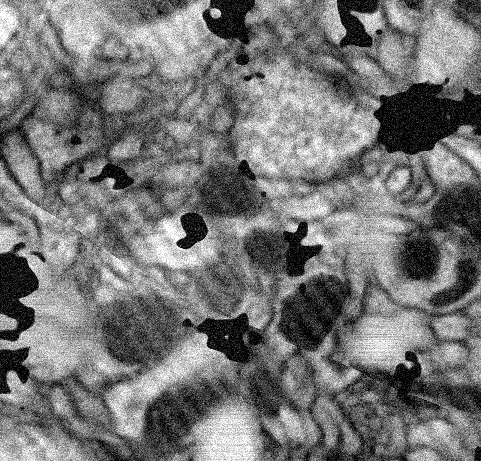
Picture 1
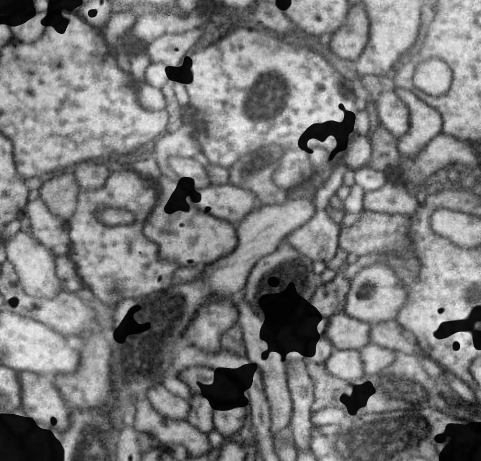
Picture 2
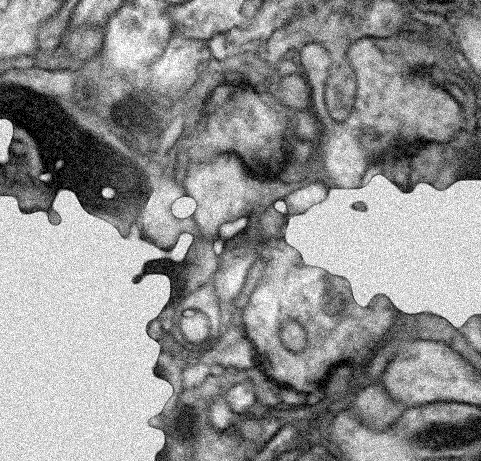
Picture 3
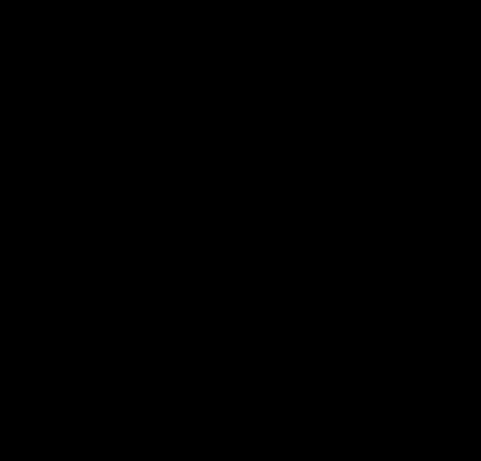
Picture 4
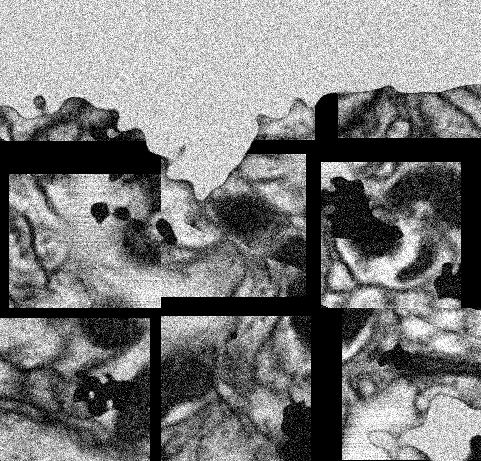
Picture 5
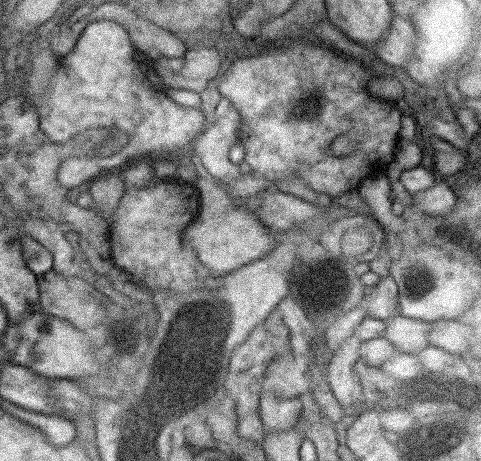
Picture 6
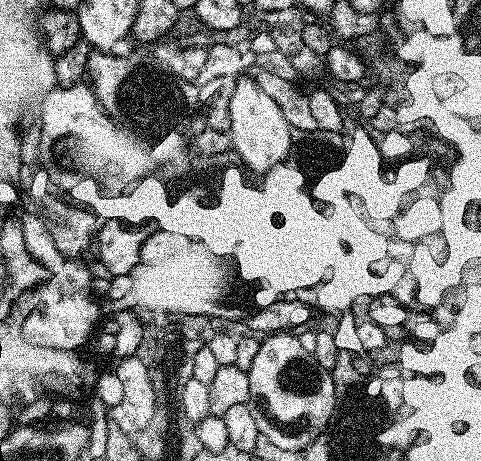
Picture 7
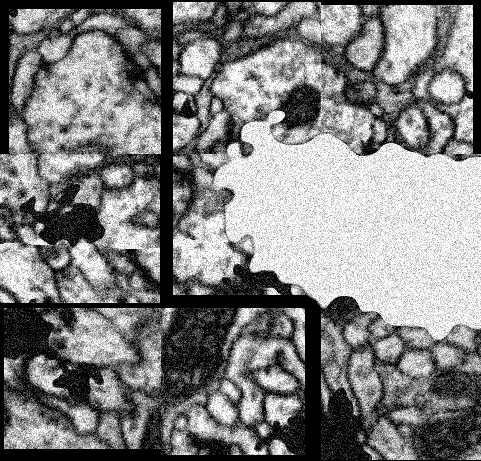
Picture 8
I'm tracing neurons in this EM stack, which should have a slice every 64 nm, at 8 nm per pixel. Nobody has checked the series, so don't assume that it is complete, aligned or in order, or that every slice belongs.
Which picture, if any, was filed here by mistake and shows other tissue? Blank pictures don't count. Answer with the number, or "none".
none

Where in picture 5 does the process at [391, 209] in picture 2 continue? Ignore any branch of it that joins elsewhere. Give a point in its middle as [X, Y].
[388, 167]

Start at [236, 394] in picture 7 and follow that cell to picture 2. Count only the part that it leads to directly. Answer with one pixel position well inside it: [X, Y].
[344, 333]

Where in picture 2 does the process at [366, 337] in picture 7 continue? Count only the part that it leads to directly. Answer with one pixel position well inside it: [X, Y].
[371, 180]

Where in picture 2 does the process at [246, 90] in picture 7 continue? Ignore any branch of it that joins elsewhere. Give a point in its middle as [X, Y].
[192, 239]

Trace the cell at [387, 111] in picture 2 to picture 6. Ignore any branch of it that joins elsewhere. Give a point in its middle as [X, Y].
[446, 126]

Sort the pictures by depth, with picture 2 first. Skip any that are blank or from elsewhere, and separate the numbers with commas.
2, 8, 6, 3, 5, 1, 7

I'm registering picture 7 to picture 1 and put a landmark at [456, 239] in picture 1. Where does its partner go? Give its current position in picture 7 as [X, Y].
[325, 406]

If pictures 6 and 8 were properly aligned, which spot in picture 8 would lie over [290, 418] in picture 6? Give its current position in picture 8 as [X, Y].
[293, 411]

